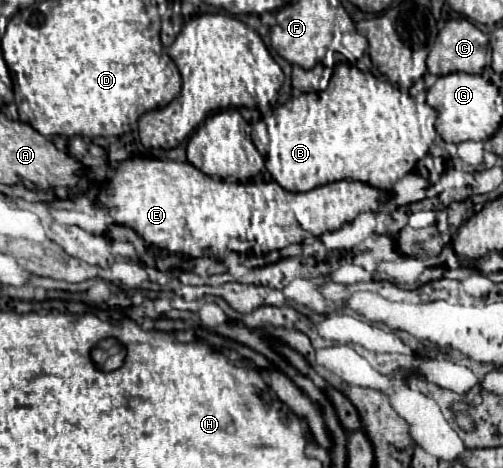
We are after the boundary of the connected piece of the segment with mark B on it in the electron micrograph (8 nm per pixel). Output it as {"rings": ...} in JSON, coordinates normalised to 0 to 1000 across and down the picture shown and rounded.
{"rings":[[[694,135],[672,137],[662,156],[660,169],[656,169],[656,182],[648,194],[636,194],[632,207],[624,207],[624,199],[596,199],[590,207],[584,205],[577,216],[555,224],[543,235],[541,246],[535,250],[521,250],[509,263],[501,267],[499,293],[505,310],[515,327],[525,335],[525,348],[531,365],[545,378],[545,387],[553,395],[561,395],[569,408],[620,408],[636,395],[648,395],[648,391],[660,391],[660,387],[680,387],[680,382],[704,382],[704,387],[720,387],[720,391],[732,391],[748,404],[763,404],[763,408],[775,408],[779,395],[803,378],[807,370],[815,370],[827,348],[851,327],[859,301],[867,297],[869,284],[863,276],[863,259],[867,259],[867,237],[851,224],[851,220],[823,220],[823,212],[811,203],[811,199],[799,199],[795,190],[779,186],[775,177],[763,167],[748,169],[748,165],[736,154],[720,154],[712,143]]]}

